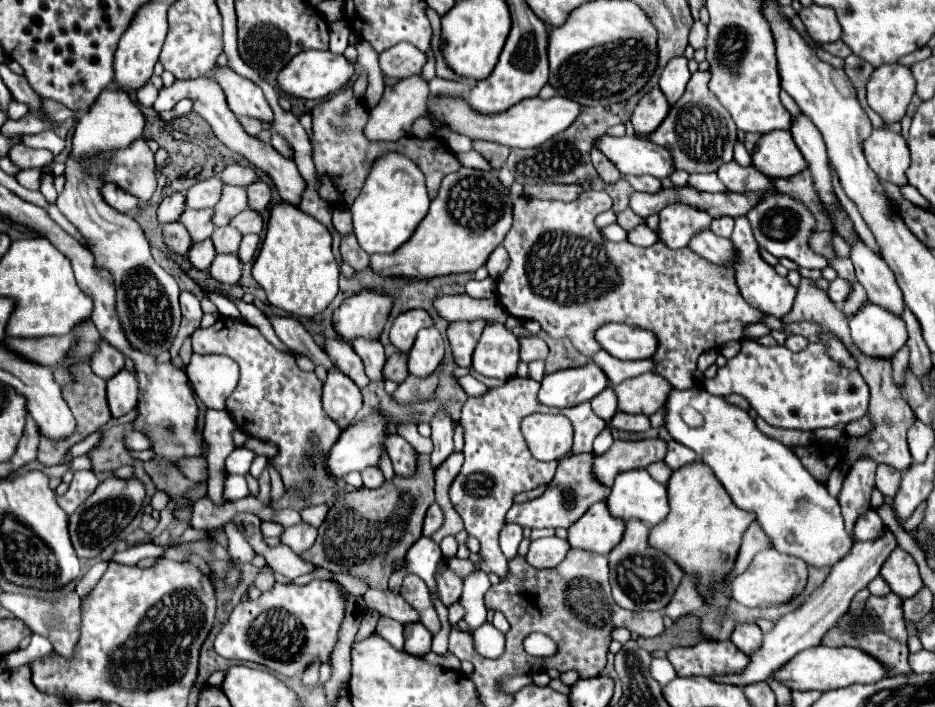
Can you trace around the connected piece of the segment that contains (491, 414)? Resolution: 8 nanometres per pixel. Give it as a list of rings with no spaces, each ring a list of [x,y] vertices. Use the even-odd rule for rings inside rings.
[[[511,378],[503,386],[487,390],[481,396],[469,396],[463,404],[460,423],[464,428],[465,462],[457,478],[449,488],[449,498],[457,514],[465,522],[465,530],[481,542],[479,554],[483,556],[481,570],[495,572],[499,578],[507,572],[507,560],[499,548],[499,530],[503,528],[505,514],[513,504],[513,496],[523,490],[531,490],[539,484],[549,484],[559,462],[541,462],[535,460],[521,436],[519,424],[527,414],[549,412],[563,414],[573,422],[575,442],[573,454],[591,452],[595,436],[607,426],[595,412],[589,402],[571,406],[571,408],[547,408],[537,402],[537,380],[533,378]]]

